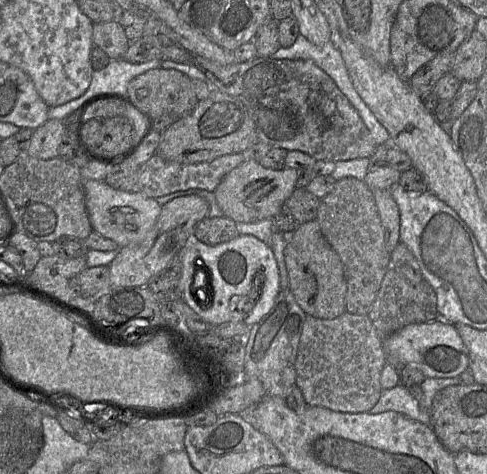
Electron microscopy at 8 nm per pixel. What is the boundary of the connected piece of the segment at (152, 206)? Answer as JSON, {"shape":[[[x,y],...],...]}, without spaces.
{"shape":[[[83,180],[85,207],[92,231],[125,247],[142,241],[154,228],[161,212],[155,199],[139,191],[122,191],[110,187],[105,181]]]}

